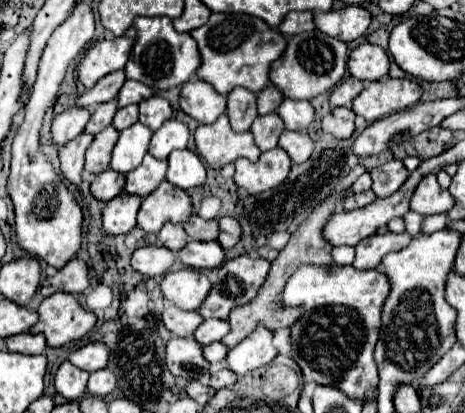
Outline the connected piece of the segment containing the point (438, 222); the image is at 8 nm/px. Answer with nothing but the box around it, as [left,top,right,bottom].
[423,214,447,234]

